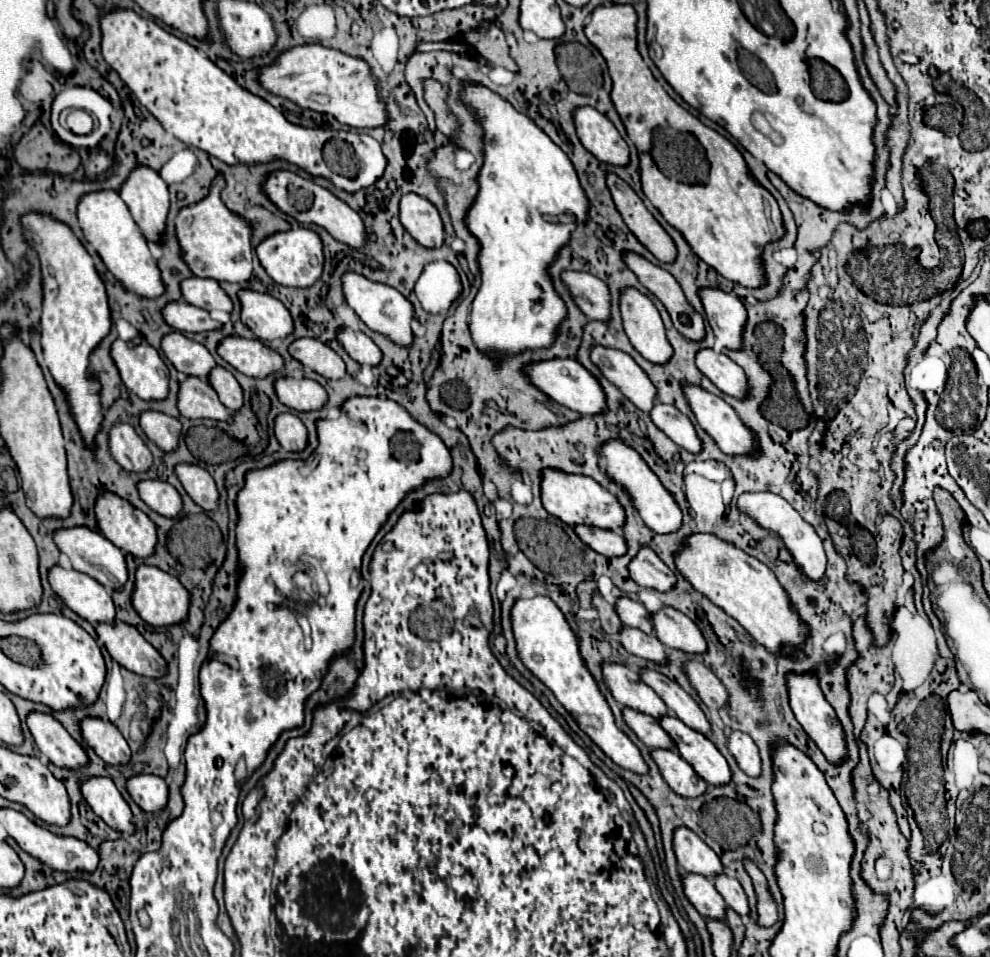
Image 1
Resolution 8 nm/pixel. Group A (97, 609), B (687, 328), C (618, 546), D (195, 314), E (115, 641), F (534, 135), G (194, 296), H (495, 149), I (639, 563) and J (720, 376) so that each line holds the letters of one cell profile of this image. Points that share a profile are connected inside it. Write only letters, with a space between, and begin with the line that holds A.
A
B
C
D
E
F H
G
I
J

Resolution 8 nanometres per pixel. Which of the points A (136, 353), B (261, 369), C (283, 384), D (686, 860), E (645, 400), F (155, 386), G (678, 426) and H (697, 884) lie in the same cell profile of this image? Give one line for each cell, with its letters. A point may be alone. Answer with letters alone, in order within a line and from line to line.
A F
B
C
D
E
G
H

